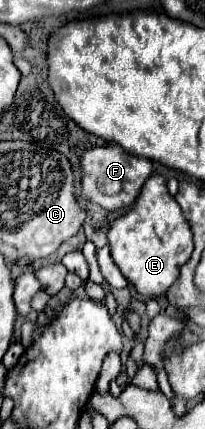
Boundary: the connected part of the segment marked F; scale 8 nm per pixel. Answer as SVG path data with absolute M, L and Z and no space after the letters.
M105 145L105 147L93 147L85 151L83 155L83 183L79 191L79 199L85 203L99 203L107 211L117 211L129 207L137 195L147 177L151 177L151 161L143 157L135 157L119 145Z

